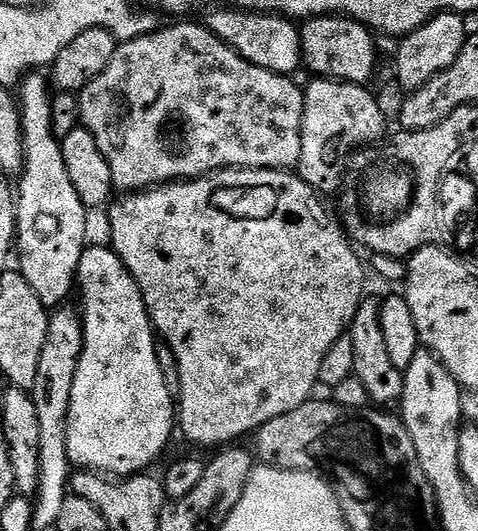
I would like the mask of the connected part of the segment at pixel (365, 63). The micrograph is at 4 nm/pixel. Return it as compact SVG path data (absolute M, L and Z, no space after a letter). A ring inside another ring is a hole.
M315 16L306 19L300 25L301 29L301 58L304 67L313 71L312 75L317 78L329 78L344 80L346 84L368 85L373 71L377 68L377 48L373 45L374 33L357 20L351 20L347 16Z

